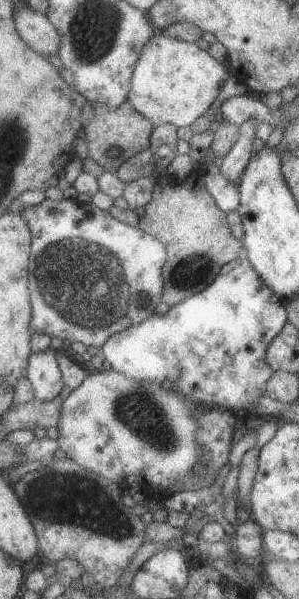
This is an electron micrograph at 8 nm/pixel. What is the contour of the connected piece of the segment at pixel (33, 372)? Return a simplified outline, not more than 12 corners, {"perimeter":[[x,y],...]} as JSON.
{"perimeter":[[53,348],[31,355],[26,370],[39,403],[66,385]]}

